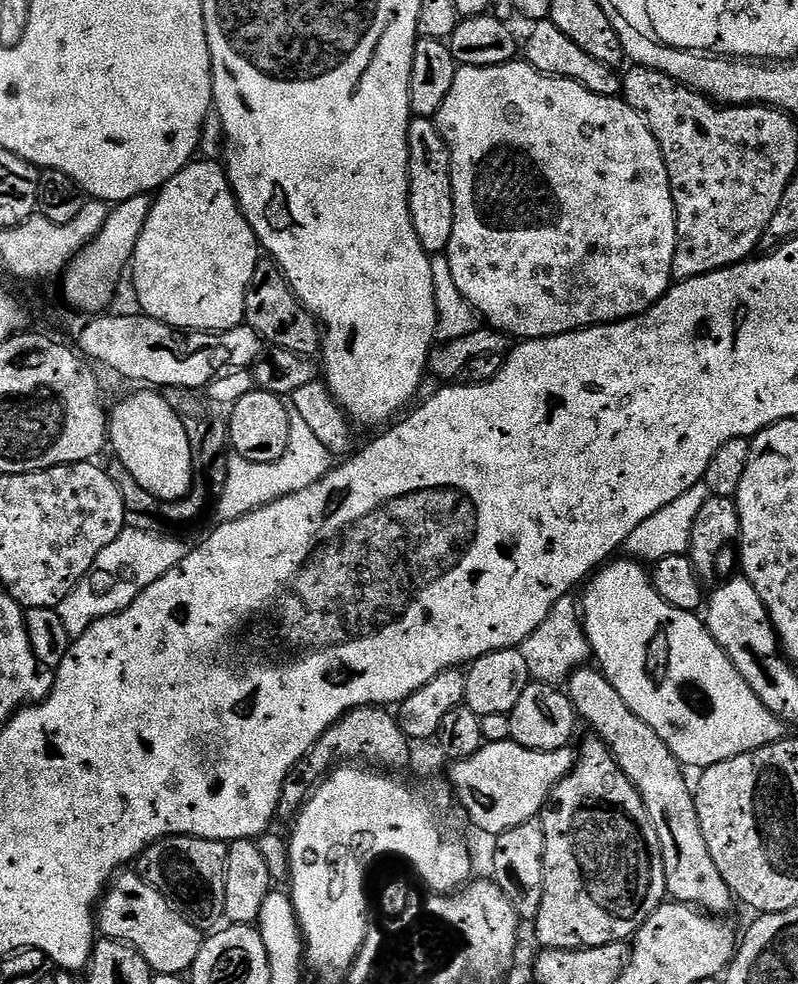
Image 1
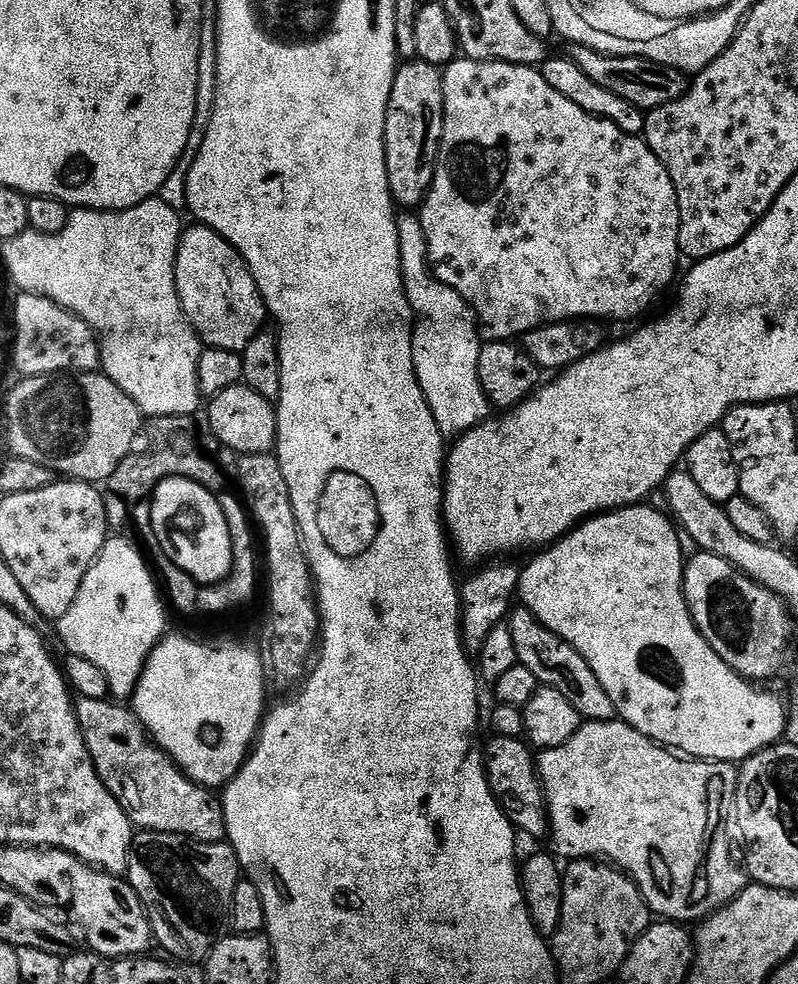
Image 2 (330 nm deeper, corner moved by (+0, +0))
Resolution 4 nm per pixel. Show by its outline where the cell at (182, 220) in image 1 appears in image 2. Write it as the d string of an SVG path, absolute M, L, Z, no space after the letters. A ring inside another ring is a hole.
M203 226L195 227L183 229L176 255L176 289L184 315L188 317L192 327L196 329L196 335L207 347L241 353L265 327L266 309L264 300L260 297L260 288L233 244L223 240L214 230Z

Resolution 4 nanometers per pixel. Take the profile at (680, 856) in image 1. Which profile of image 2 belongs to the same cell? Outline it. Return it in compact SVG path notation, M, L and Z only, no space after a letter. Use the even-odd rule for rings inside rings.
M513 607L506 623L514 634L514 650L518 650L519 663L525 664L534 678L541 682L551 682L559 692L566 694L566 698L570 698L570 706L574 706L574 710L578 710L585 721L617 719L616 707L614 702L610 702L610 694L602 690L602 682L594 678L594 670L590 670L586 658L582 658L574 646L541 624L529 608Z

